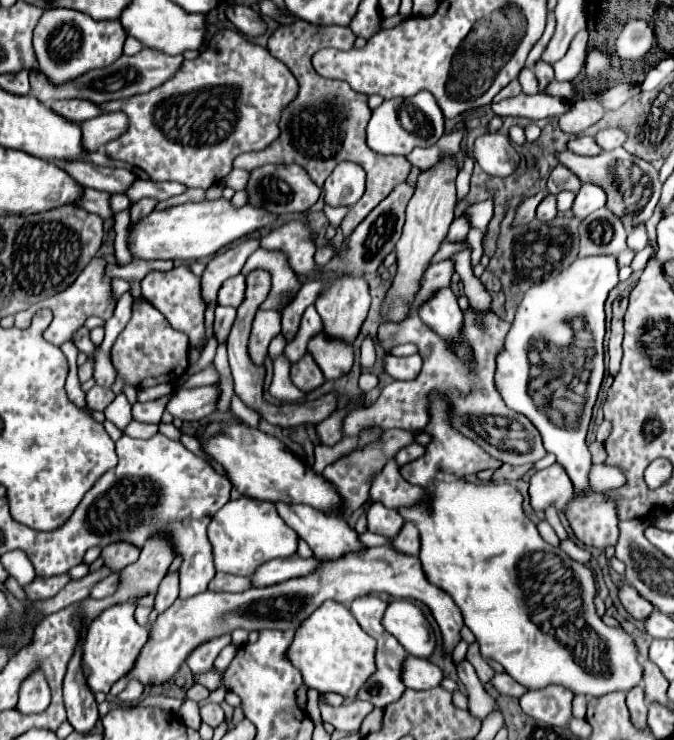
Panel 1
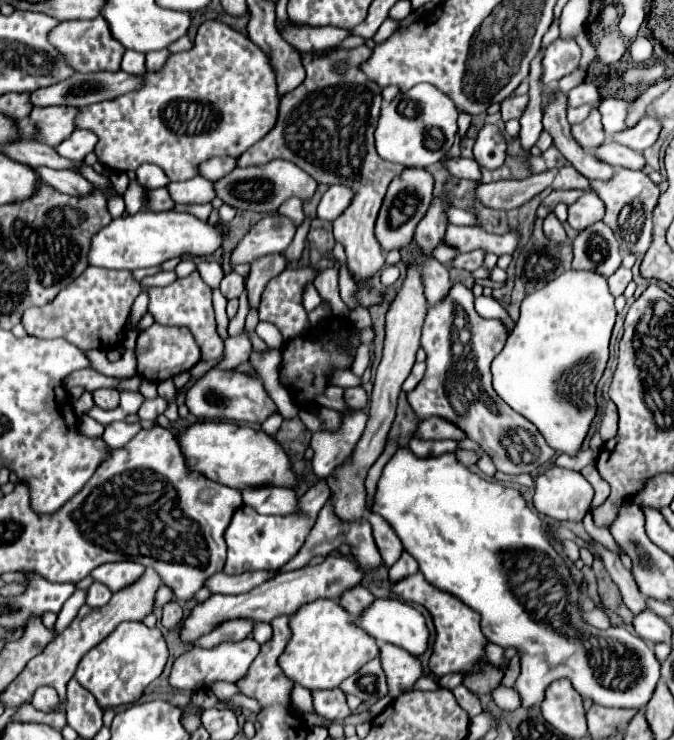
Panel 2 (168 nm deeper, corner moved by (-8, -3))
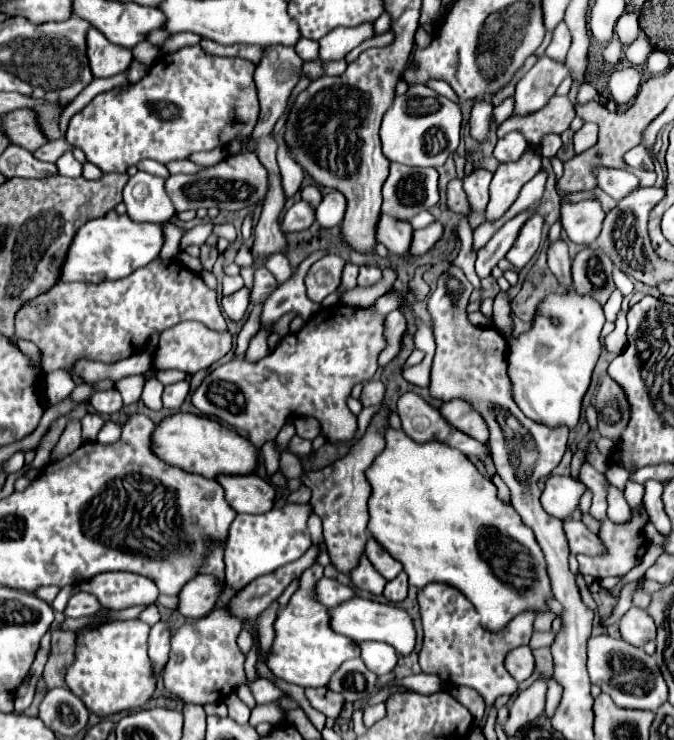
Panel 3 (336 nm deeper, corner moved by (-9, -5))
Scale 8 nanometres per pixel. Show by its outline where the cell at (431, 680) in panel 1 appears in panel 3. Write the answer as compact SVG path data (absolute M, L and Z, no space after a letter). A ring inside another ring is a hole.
M369 642L369 644L359 644L359 648L361 648L363 662L377 676L385 676L393 672L393 668L397 666L397 652L389 644Z

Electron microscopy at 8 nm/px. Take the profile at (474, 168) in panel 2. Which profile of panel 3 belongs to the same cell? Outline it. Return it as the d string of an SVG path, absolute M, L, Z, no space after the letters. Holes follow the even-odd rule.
M475 168L471 174L463 178L463 188L467 190L469 202L473 202L473 214L469 214L469 224L475 230L481 220L485 220L485 206L489 202L489 182L493 178L493 172L485 168Z

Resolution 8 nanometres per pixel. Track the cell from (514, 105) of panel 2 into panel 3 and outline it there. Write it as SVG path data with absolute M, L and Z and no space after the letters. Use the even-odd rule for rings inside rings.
M553 96L541 110L531 112L527 116L509 116L499 128L497 134L503 138L511 130L521 130L527 142L539 144L543 134L555 132L561 134L569 128L571 120L575 118L575 110L567 96Z

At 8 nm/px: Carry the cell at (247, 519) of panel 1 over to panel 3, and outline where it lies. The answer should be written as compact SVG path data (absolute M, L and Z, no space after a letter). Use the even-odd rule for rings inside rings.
M287 502L281 508L273 508L267 514L237 514L229 528L227 548L225 548L225 580L233 590L241 590L245 584L257 576L275 572L277 568L297 560L311 546L309 518L313 514L311 504Z

